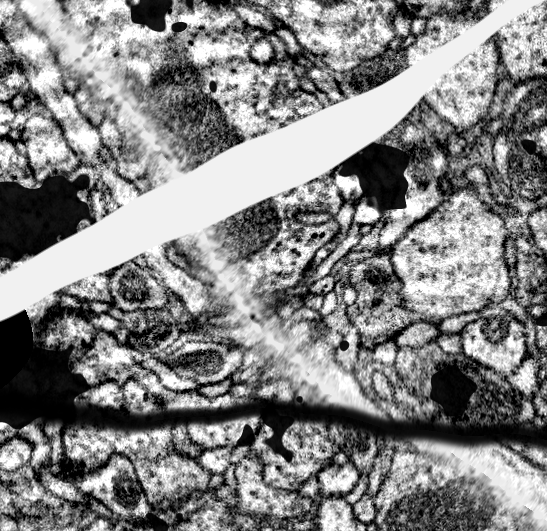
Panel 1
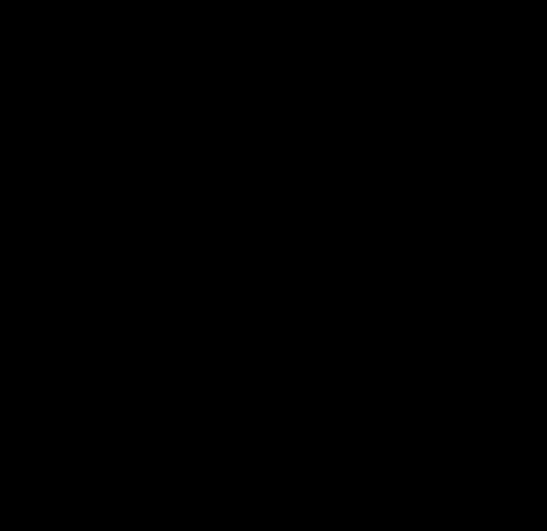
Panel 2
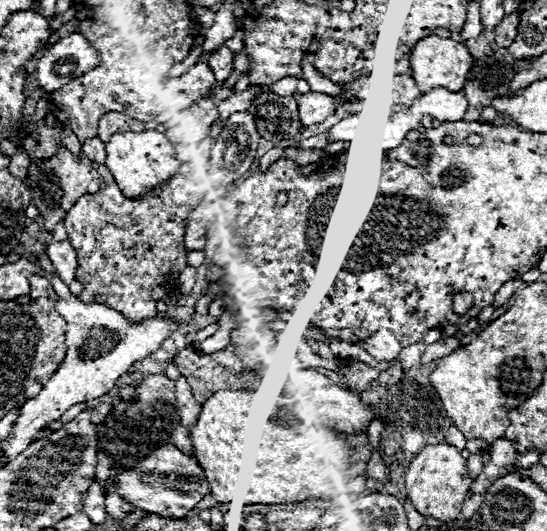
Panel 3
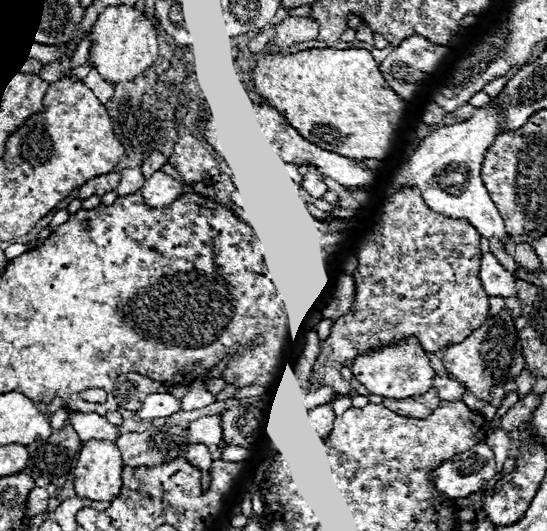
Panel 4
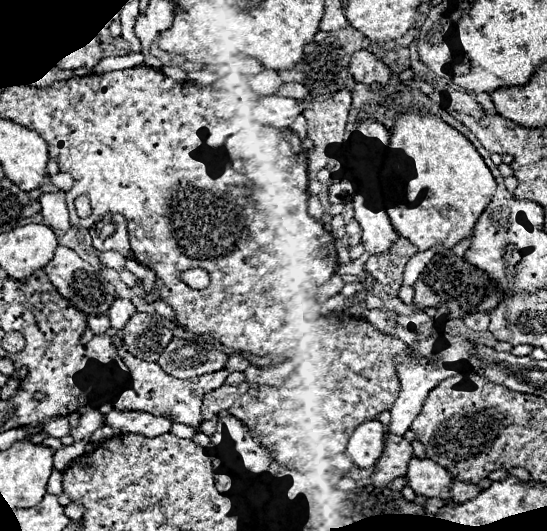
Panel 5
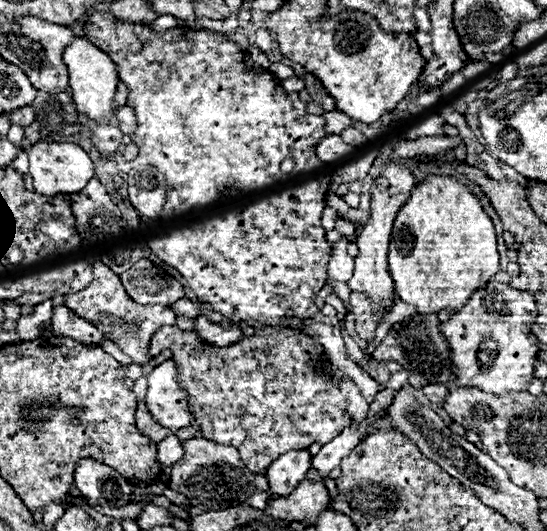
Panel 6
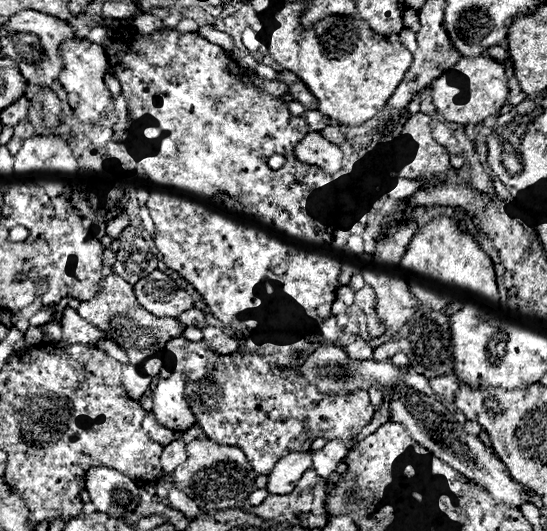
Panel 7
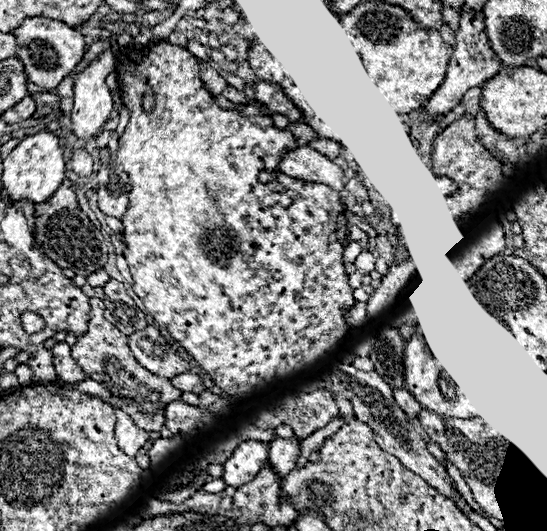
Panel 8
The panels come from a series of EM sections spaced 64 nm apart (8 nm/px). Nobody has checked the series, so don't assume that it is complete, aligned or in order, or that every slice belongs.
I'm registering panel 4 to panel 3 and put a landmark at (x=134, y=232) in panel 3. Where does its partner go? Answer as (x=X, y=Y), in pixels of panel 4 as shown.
(x=412, y=294)

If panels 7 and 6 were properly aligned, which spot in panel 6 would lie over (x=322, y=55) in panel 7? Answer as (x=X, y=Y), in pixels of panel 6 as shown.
(x=334, y=55)

